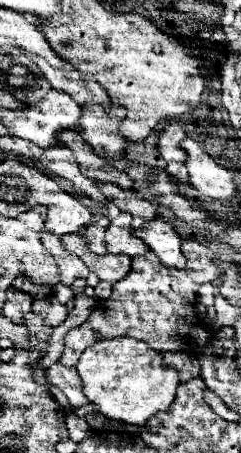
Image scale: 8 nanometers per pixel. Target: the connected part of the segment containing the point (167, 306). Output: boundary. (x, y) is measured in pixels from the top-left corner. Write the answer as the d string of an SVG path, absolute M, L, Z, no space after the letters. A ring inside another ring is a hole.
M190 238L183 240L181 250L187 260L184 271L164 267L152 251L148 252L148 255L132 257L130 273L122 281L114 283L110 299L98 301L90 317L82 325L68 331L68 335L64 337L64 353L60 357L60 363L66 367L76 367L86 347L94 345L100 339L112 337L134 337L146 341L158 353L188 351L198 355L198 351L202 351L202 355L206 357L216 357L212 349L214 331L208 325L188 321L204 321L194 309L197 290L202 284L211 282L222 271L214 267L210 249L198 241ZM154 265L162 267L154 271ZM210 275L213 275L211 280Z

